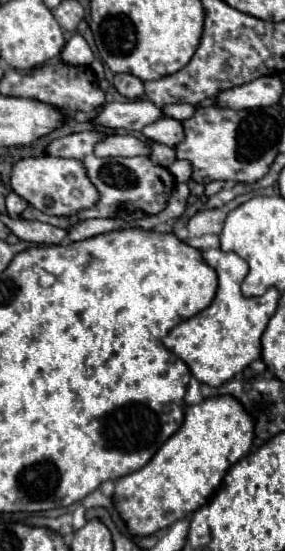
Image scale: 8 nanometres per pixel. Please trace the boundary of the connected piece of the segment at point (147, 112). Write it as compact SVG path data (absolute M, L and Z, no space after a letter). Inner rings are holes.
M135 100L135 102L111 102L105 104L103 112L97 116L101 126L113 130L143 130L147 124L153 124L163 118L159 106L151 100Z

